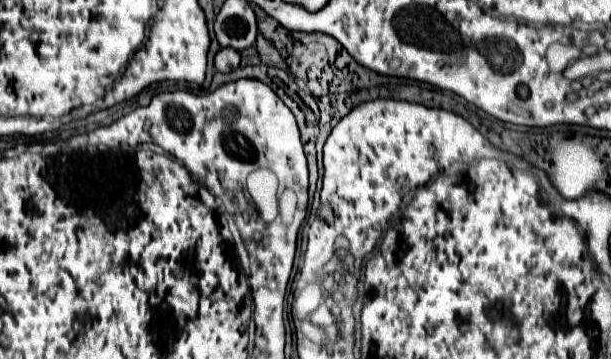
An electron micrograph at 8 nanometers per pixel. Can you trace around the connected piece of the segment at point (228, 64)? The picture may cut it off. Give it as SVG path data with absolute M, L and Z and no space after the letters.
M221 49L217 55L215 55L215 67L217 71L221 73L231 73L239 67L239 61L241 61L241 53L235 51L235 49Z

